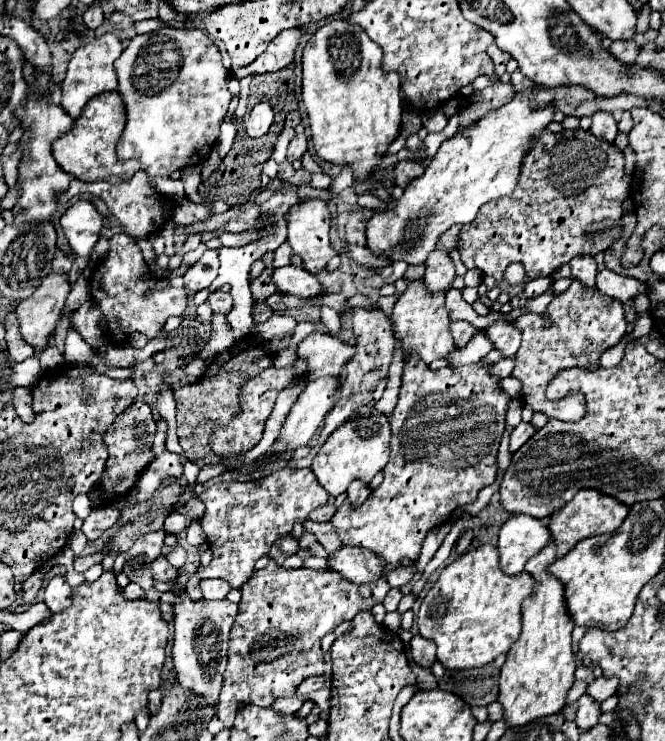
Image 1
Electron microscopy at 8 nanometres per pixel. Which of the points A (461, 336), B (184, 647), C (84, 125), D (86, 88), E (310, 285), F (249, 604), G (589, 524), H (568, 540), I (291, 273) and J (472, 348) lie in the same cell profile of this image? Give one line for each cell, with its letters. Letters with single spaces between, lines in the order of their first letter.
A
B
C
D
E I
F
G H
J

